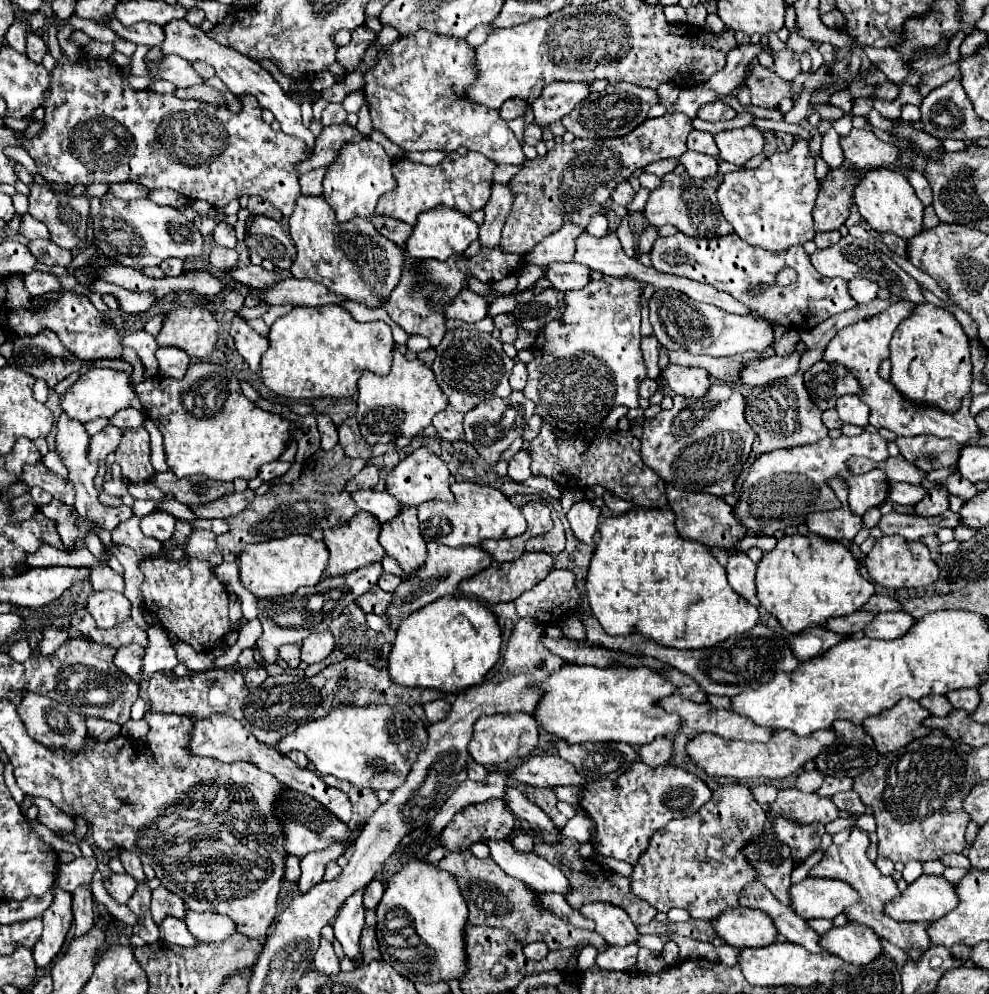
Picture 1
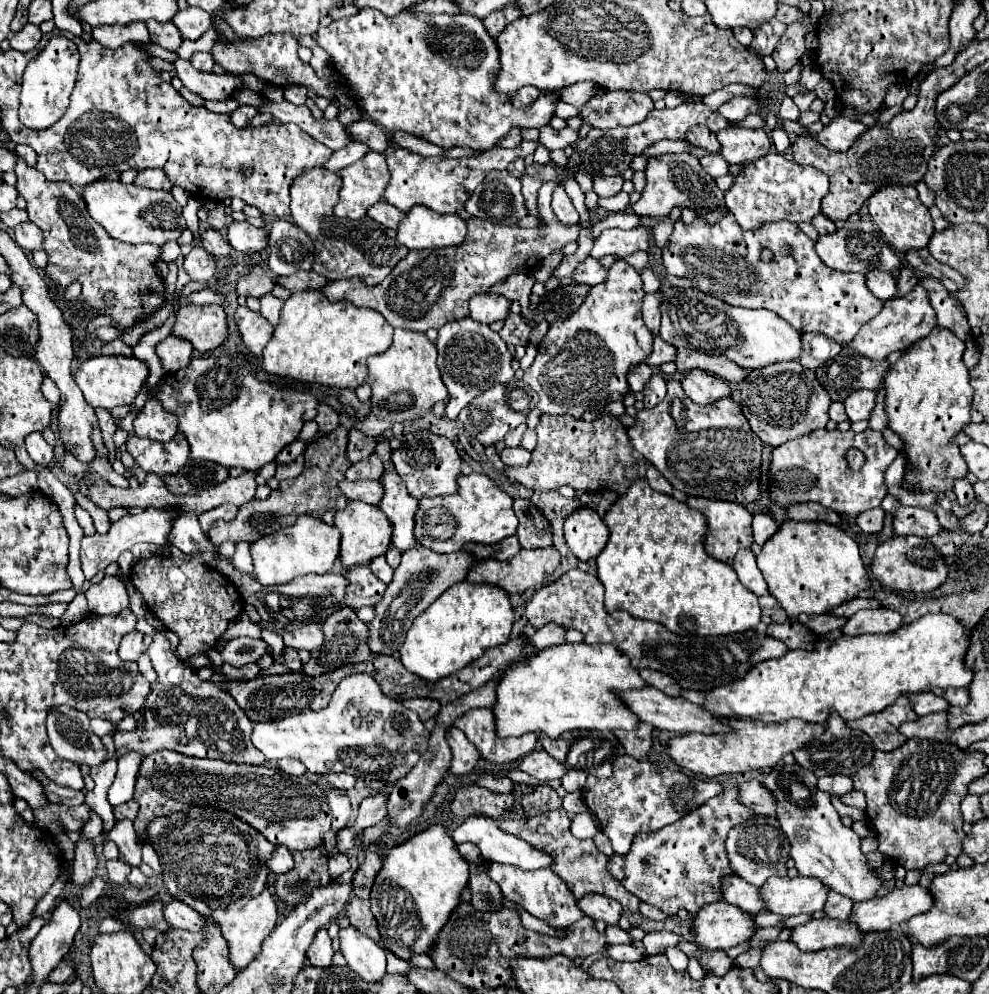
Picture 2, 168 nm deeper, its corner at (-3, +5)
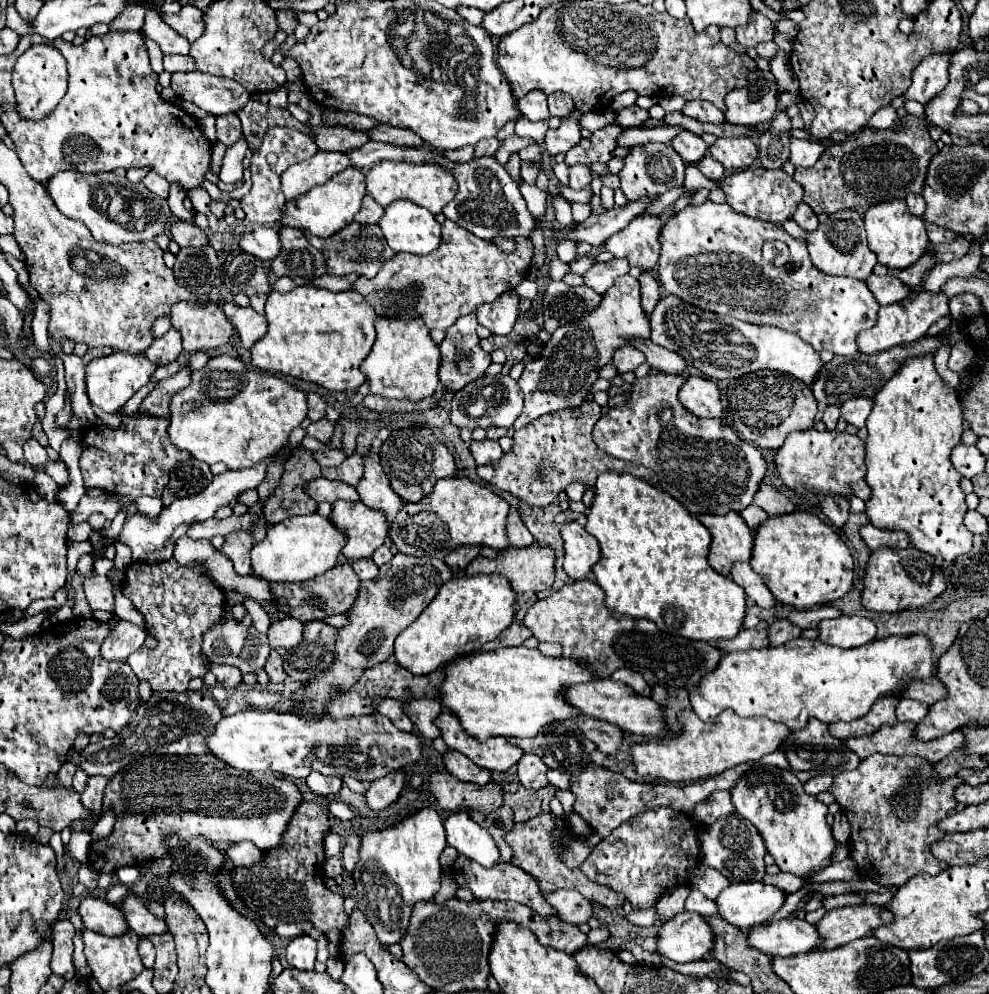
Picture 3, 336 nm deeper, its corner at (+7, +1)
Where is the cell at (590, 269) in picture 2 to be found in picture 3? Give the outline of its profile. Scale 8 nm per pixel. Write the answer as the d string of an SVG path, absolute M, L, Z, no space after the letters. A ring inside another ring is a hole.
M612 259L608 263L596 263L584 275L584 279L586 279L588 287L592 287L594 291L604 295L604 291L608 291L608 287L612 287L614 279L620 277L620 275L626 275L628 269L630 269L628 259Z

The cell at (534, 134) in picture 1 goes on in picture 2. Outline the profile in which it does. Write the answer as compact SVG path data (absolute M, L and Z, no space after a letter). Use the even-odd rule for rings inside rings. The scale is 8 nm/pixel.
M546 125L540 129L540 143L546 149L564 149L566 145L574 145L576 139L578 139L578 133L572 131L570 127L562 131L554 131L550 125Z

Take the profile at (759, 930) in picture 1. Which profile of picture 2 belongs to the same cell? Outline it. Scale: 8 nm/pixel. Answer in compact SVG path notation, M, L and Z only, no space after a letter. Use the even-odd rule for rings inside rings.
M726 901L710 903L694 919L694 941L704 949L728 949L756 933L754 915Z

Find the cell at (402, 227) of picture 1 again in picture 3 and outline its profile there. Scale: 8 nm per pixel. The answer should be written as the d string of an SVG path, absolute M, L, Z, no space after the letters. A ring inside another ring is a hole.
M366 195L366 199L362 201L360 211L354 217L354 221L356 223L378 223L382 215L384 215L384 207L380 207L370 195Z

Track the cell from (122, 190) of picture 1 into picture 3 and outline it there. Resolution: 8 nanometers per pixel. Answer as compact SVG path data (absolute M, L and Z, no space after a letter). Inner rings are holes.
M150 171L144 179L142 179L142 183L152 191L152 193L156 193L156 195L160 195L162 199L168 199L168 189L170 189L170 183L166 181L166 179L160 179L160 175L156 175L154 171Z

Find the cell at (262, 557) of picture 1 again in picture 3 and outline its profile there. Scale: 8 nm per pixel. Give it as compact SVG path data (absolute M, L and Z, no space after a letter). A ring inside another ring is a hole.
M318 513L288 517L282 523L268 527L264 541L256 543L252 549L252 571L256 577L266 581L308 581L336 565L336 559L344 547L346 533L330 523L328 517Z

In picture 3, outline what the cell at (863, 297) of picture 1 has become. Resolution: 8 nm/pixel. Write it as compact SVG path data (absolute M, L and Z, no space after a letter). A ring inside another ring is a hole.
M870 275L868 277L868 287L874 293L876 301L880 305L890 305L906 299L906 295L912 293L912 287L902 283L896 275Z

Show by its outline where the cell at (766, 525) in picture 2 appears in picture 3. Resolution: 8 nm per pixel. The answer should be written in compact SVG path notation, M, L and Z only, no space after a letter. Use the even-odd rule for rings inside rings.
M748 505L740 515L742 515L742 519L746 521L746 525L748 525L752 531L756 531L756 527L758 527L762 521L768 519L768 515L766 515L760 507L756 507L756 505Z

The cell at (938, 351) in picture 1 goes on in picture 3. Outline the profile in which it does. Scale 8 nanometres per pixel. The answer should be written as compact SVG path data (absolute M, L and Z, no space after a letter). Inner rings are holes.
M934 357L908 359L904 367L876 393L872 415L866 421L866 483L872 489L866 501L866 515L878 529L906 531L910 545L918 551L942 557L946 563L956 561L960 555L972 549L972 533L964 527L962 519L968 511L964 491L960 489L962 475L950 463L950 451L960 443L962 437L962 407L958 393L948 387L934 369Z

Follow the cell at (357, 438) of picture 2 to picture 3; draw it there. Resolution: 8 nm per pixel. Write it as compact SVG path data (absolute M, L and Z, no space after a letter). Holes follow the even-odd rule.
M326 449L326 451L316 451L314 459L320 463L320 467L336 467L344 461L344 453L340 449Z

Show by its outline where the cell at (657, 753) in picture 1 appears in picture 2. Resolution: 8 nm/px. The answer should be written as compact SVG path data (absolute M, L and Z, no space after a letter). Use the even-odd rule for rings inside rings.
M642 723L640 729L636 729L636 731L630 731L630 733L628 731L614 731L614 735L620 739L620 743L624 745L624 749L630 757L644 759L654 743L652 731L654 731L654 727L650 727L648 723Z

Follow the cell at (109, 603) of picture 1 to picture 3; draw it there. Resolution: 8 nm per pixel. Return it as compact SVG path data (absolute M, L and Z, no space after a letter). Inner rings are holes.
M92 575L84 579L84 593L90 607L102 611L114 611L114 589L104 575Z

